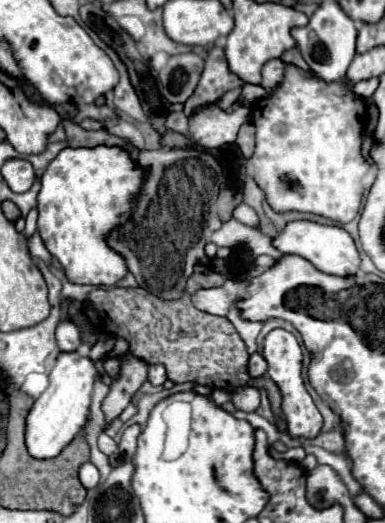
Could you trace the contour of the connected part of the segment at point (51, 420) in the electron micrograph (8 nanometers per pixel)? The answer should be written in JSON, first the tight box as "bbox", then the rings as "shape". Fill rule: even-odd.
{"bbox":[25,352,99,460],"shape":[[[59,352],[49,372],[49,386],[35,400],[27,416],[25,444],[33,458],[41,458],[41,460],[55,458],[83,430],[89,416],[93,382],[97,376],[99,372],[91,358],[79,356],[77,352]]]}

